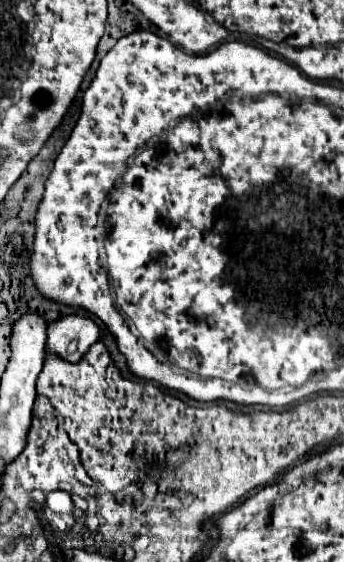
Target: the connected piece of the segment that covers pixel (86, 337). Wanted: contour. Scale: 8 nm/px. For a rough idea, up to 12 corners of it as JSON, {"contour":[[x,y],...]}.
{"contour":[[88,316],[48,326],[46,356],[80,362],[98,340]]}

